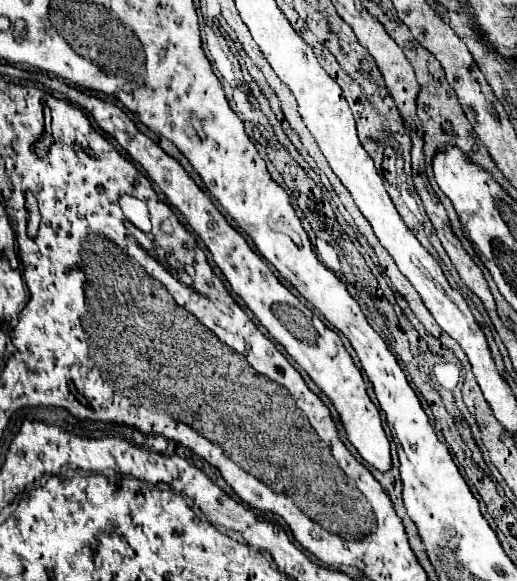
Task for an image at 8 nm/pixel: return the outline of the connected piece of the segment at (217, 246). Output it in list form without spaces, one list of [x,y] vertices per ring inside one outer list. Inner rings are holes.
[[[26,73],[24,79],[38,81],[40,85],[64,95],[70,103],[88,111],[94,117],[96,125],[104,133],[114,137],[122,145],[122,149],[136,163],[140,163],[146,169],[148,177],[160,187],[160,191],[166,195],[166,199],[184,215],[184,219],[192,227],[192,231],[204,241],[204,245],[212,253],[214,263],[218,265],[218,269],[222,271],[226,281],[230,283],[232,291],[258,317],[258,321],[266,327],[270,337],[274,341],[278,341],[288,351],[288,355],[292,355],[296,359],[296,363],[312,377],[312,381],[330,397],[336,411],[340,413],[340,419],[346,427],[350,443],[358,449],[362,459],[380,471],[388,471],[390,469],[390,443],[382,429],[380,413],[378,413],[376,405],[370,401],[362,373],[354,365],[354,361],[352,361],[350,353],[346,351],[346,347],[342,345],[342,339],[338,337],[338,333],[332,331],[330,327],[326,327],[324,321],[320,321],[298,297],[294,297],[276,279],[276,275],[270,271],[268,263],[256,251],[250,249],[246,239],[226,221],[226,217],[216,209],[216,205],[210,201],[210,197],[194,183],[194,179],[182,169],[182,165],[174,157],[166,155],[150,137],[140,133],[138,127],[128,119],[128,115],[120,107],[116,107],[114,103],[102,101],[96,95],[90,95],[86,91],[74,89],[74,87],[66,85],[62,79],[56,79],[56,77],[52,79],[44,73],[34,73],[34,75]]]

